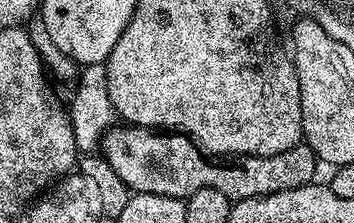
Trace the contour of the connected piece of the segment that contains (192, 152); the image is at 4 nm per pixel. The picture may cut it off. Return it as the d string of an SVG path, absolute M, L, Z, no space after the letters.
M113 127L104 136L102 155L106 162L110 162L110 166L114 166L114 174L118 174L118 178L122 178L122 182L133 193L149 192L185 201L190 194L198 194L198 190L213 188L222 190L228 200L235 202L278 194L282 190L294 190L317 179L316 155L303 142L282 154L241 156L235 162L225 162L220 158L209 158L193 140L179 132L119 127Z

